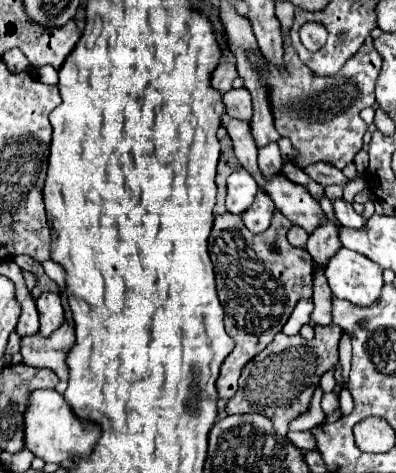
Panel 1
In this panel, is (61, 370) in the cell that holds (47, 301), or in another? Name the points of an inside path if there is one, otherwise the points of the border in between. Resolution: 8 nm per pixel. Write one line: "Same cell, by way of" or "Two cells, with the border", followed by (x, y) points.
Two cells, with the border (39, 331), (41, 335), (51, 336), (64, 323), (65, 320)

